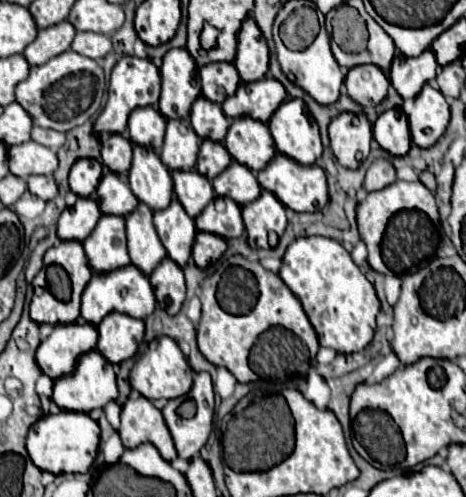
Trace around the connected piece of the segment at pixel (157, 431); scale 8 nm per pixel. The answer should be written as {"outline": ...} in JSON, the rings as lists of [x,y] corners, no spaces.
{"outline":[[[144,396],[128,398],[120,414],[120,438],[124,448],[138,448],[140,444],[154,444],[164,460],[174,460],[176,450],[166,428],[162,412]]]}

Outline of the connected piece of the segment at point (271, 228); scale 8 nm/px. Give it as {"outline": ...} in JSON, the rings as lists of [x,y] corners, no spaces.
{"outline":[[[266,190],[258,196],[258,200],[242,206],[242,218],[250,248],[270,248],[268,232],[282,236],[286,230],[286,208]]]}

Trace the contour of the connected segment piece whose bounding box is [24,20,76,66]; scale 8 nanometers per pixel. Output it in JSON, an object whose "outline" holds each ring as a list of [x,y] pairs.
{"outline":[[[68,20],[54,24],[54,26],[48,26],[48,28],[42,28],[38,32],[36,40],[26,46],[24,58],[28,60],[28,64],[40,66],[40,64],[48,62],[50,58],[68,50],[74,36],[76,36],[76,28]]]}

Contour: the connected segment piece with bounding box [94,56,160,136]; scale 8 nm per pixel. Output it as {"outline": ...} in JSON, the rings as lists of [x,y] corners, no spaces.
{"outline":[[[124,56],[112,70],[110,86],[108,86],[108,102],[102,114],[94,122],[94,136],[104,132],[108,134],[126,134],[128,114],[138,106],[154,106],[160,96],[160,76],[158,68],[150,60],[140,60],[136,56]]]}

